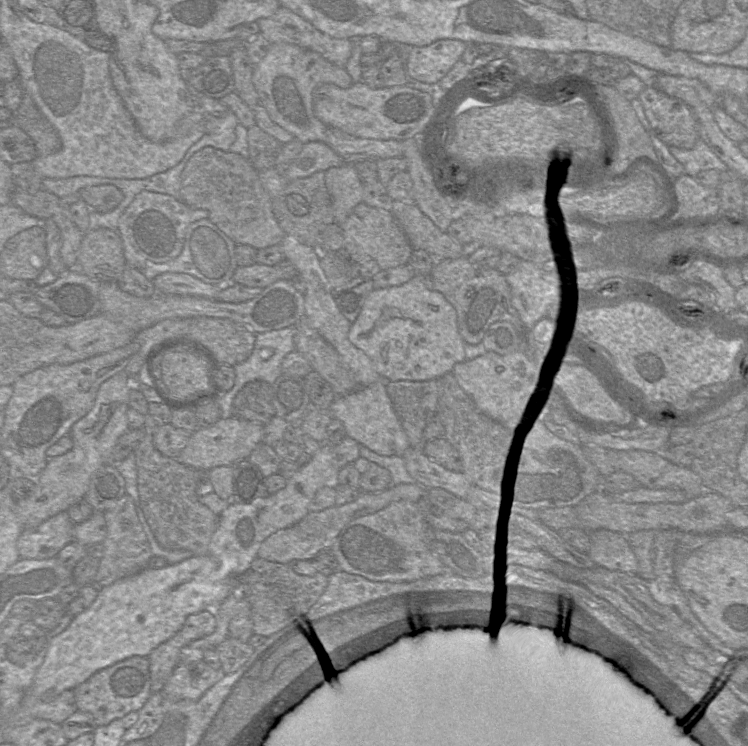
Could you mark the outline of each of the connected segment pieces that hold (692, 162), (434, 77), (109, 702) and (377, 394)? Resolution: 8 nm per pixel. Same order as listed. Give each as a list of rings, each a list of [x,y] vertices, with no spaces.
[[[699,138],[692,149],[669,146],[670,153],[683,165],[685,174],[695,177],[700,171],[728,171],[727,165]]]
[[[440,39],[427,46],[413,46],[406,72],[420,82],[438,83],[461,60],[466,44],[457,39]]]
[[[134,655],[103,668],[74,689],[79,711],[90,713],[97,726],[105,726],[132,711],[139,711],[151,695],[150,662],[145,656]]]
[[[383,379],[383,382],[360,387],[351,394],[337,396],[329,406],[329,410],[334,418],[344,424],[348,437],[377,454],[402,456],[405,450],[410,447],[410,442],[387,393],[386,385],[388,382],[391,381]]]

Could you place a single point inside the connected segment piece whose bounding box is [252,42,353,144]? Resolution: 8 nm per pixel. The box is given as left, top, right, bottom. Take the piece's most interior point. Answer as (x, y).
(285, 78)

